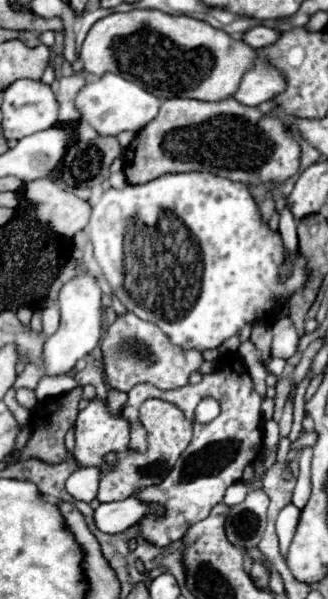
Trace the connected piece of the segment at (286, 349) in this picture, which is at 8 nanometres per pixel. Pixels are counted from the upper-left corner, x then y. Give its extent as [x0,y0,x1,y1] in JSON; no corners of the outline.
[271,318,299,358]

